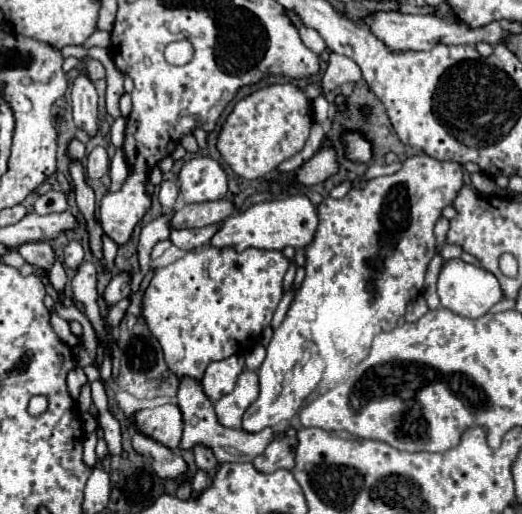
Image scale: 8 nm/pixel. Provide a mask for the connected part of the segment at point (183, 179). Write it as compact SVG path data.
M192 158L188 160L180 174L180 192L188 204L222 200L228 192L226 172L212 158Z

